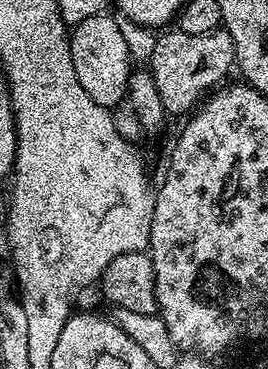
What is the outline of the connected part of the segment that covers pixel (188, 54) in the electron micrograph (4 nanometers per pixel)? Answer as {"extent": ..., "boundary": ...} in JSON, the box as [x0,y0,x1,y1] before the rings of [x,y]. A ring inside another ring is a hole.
{"extent":[149,29,236,116],"boundary":[[[167,29],[160,35],[163,36],[151,51],[149,70],[153,81],[157,81],[157,93],[161,95],[161,105],[165,105],[168,116],[186,116],[194,112],[200,100],[212,89],[218,88],[236,66],[233,37],[222,29],[208,35]]]}

